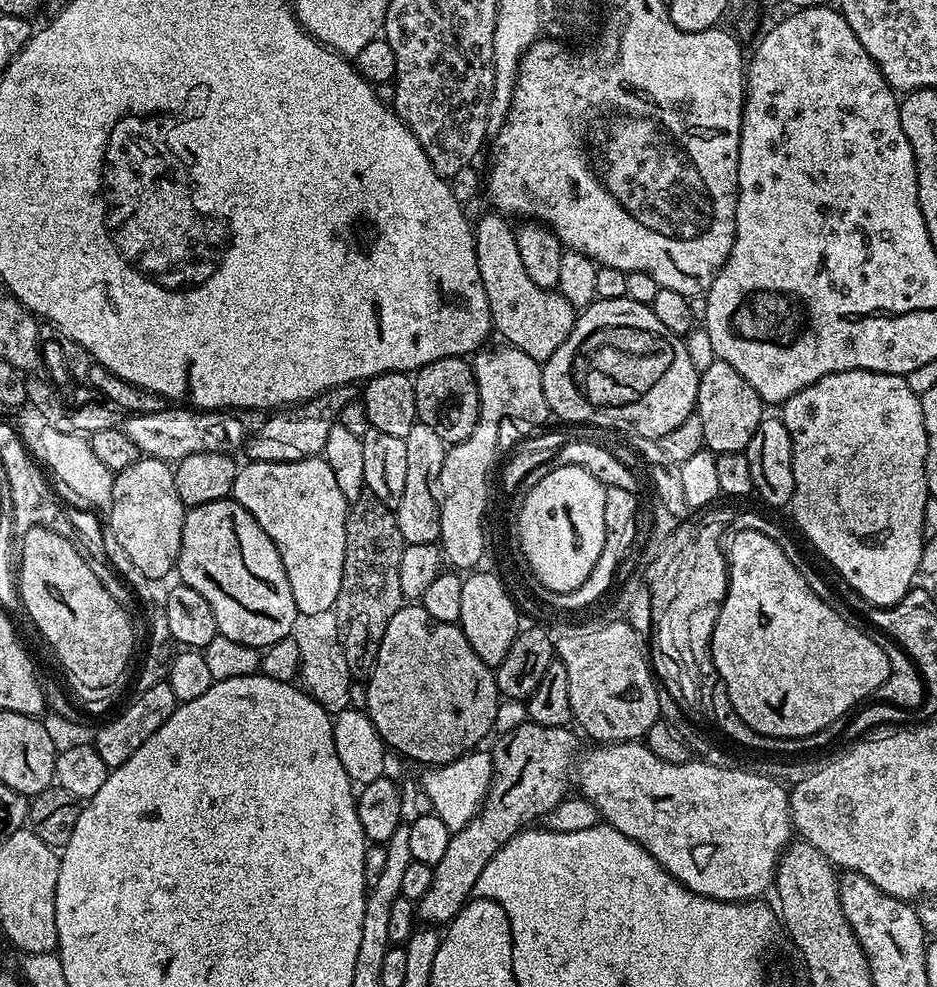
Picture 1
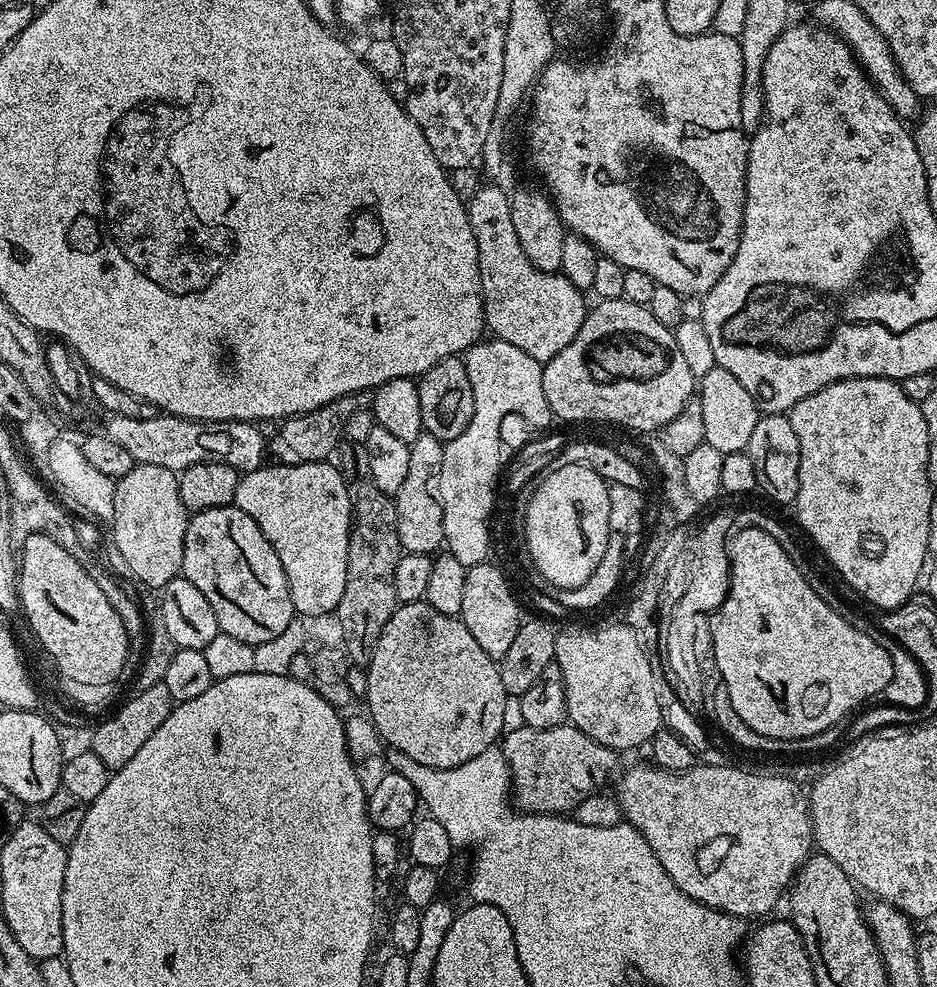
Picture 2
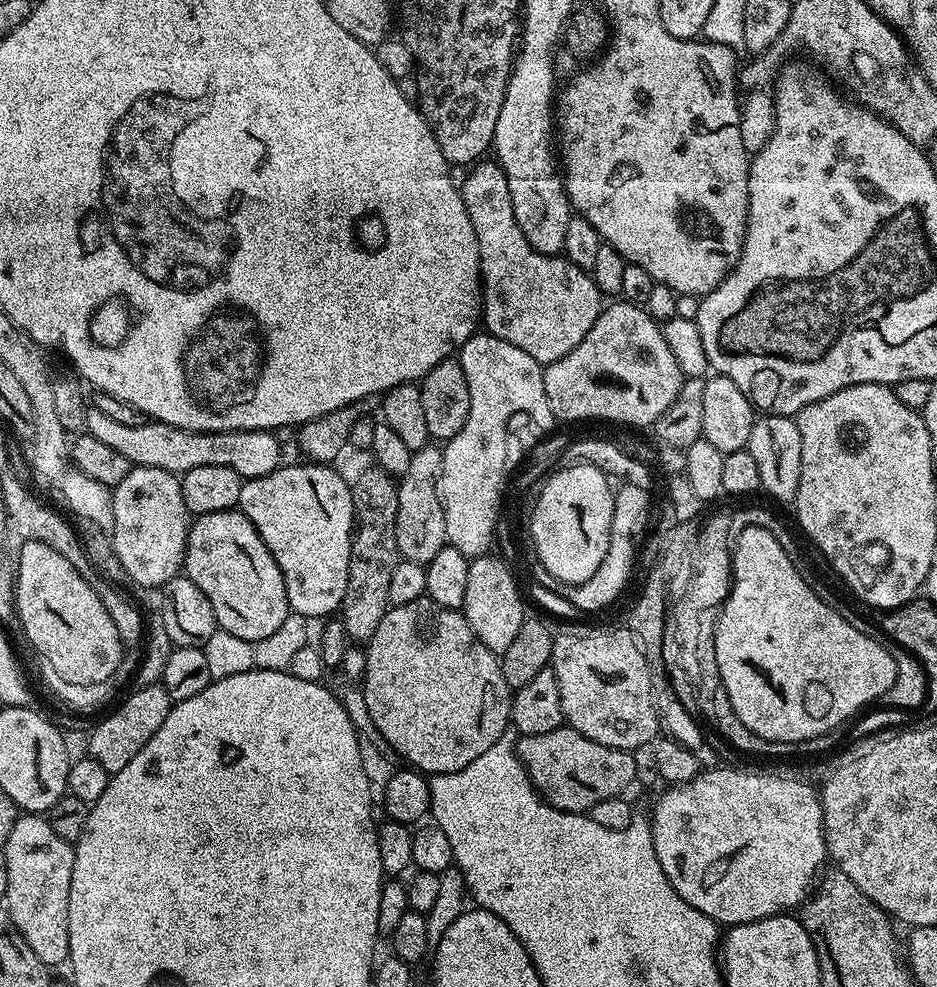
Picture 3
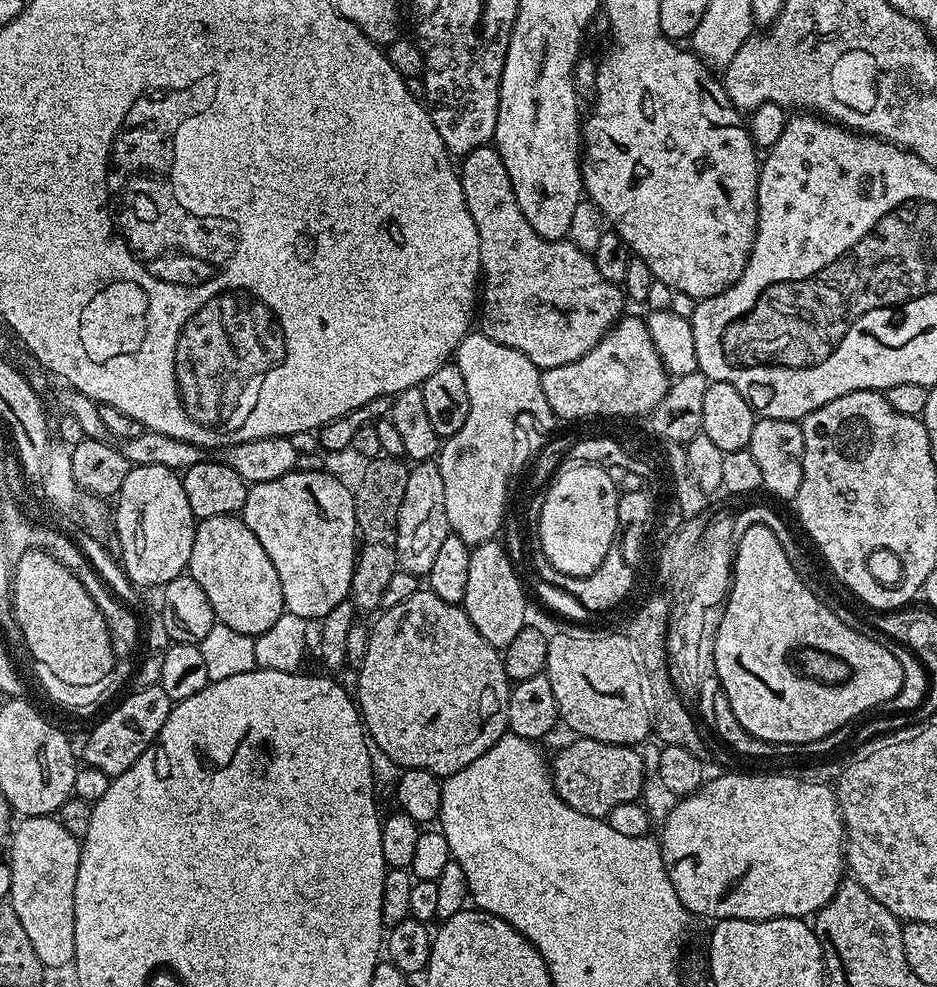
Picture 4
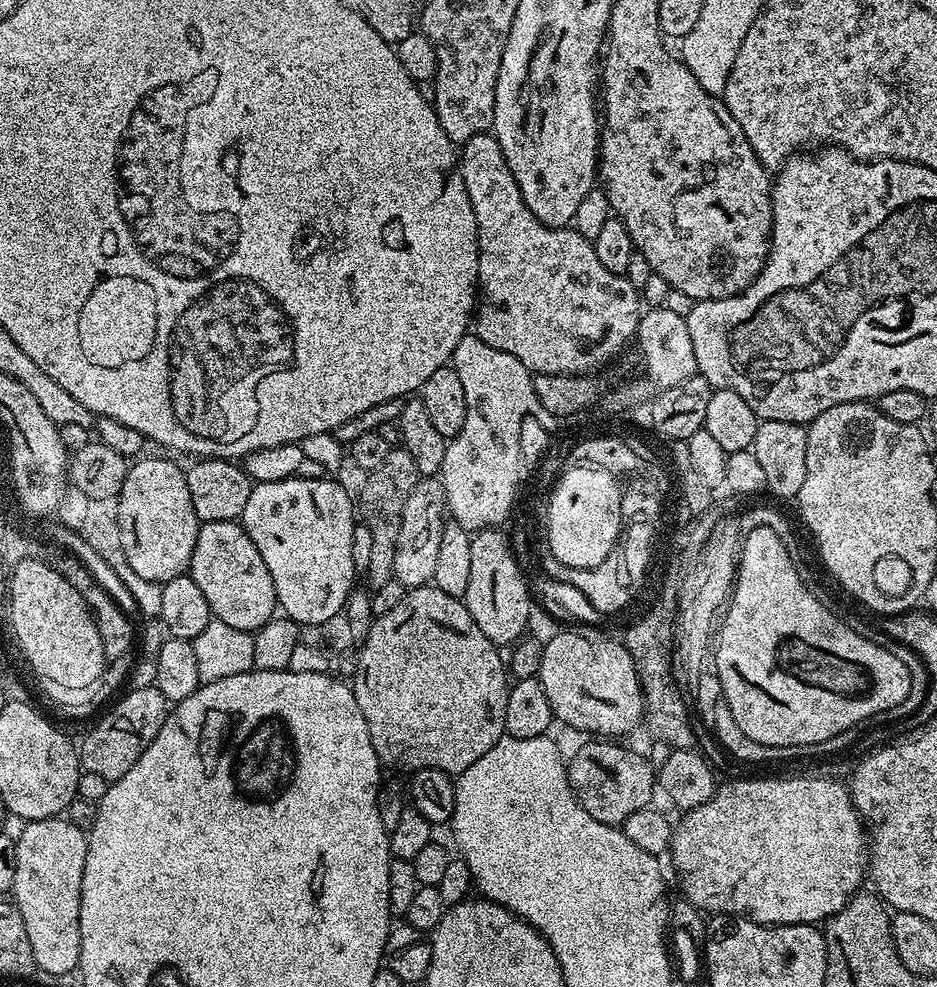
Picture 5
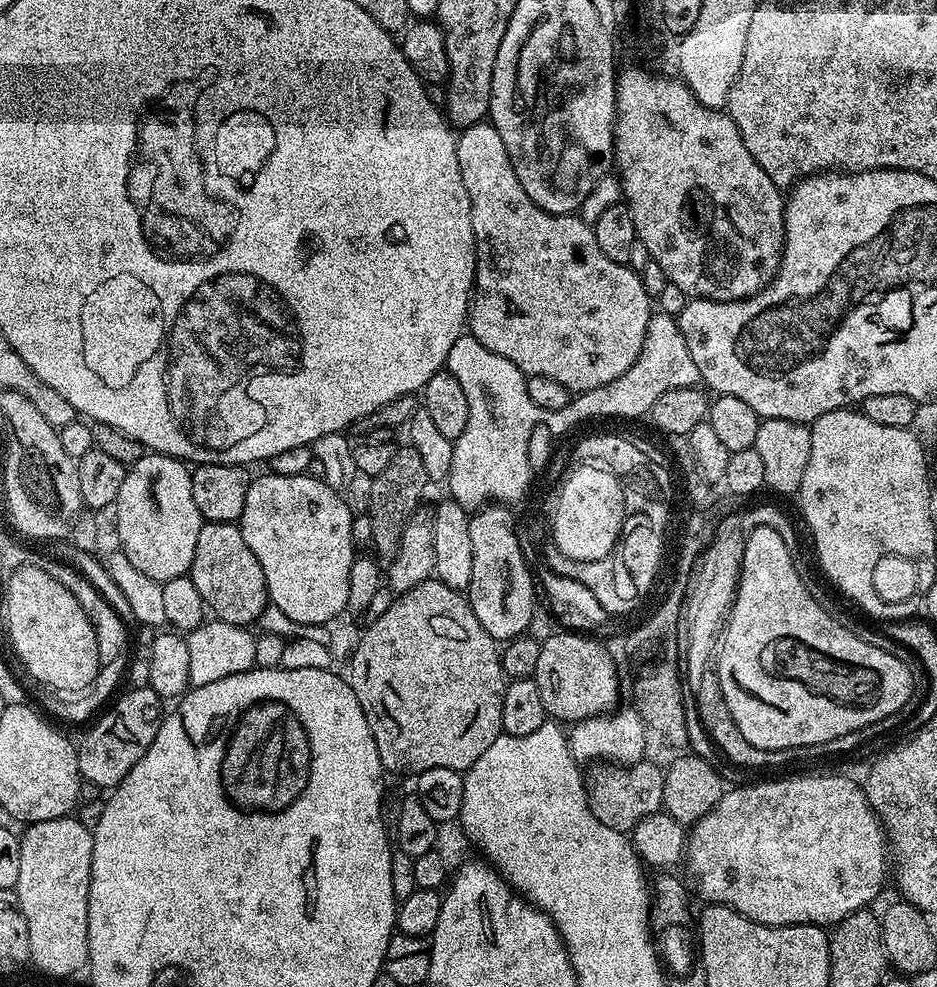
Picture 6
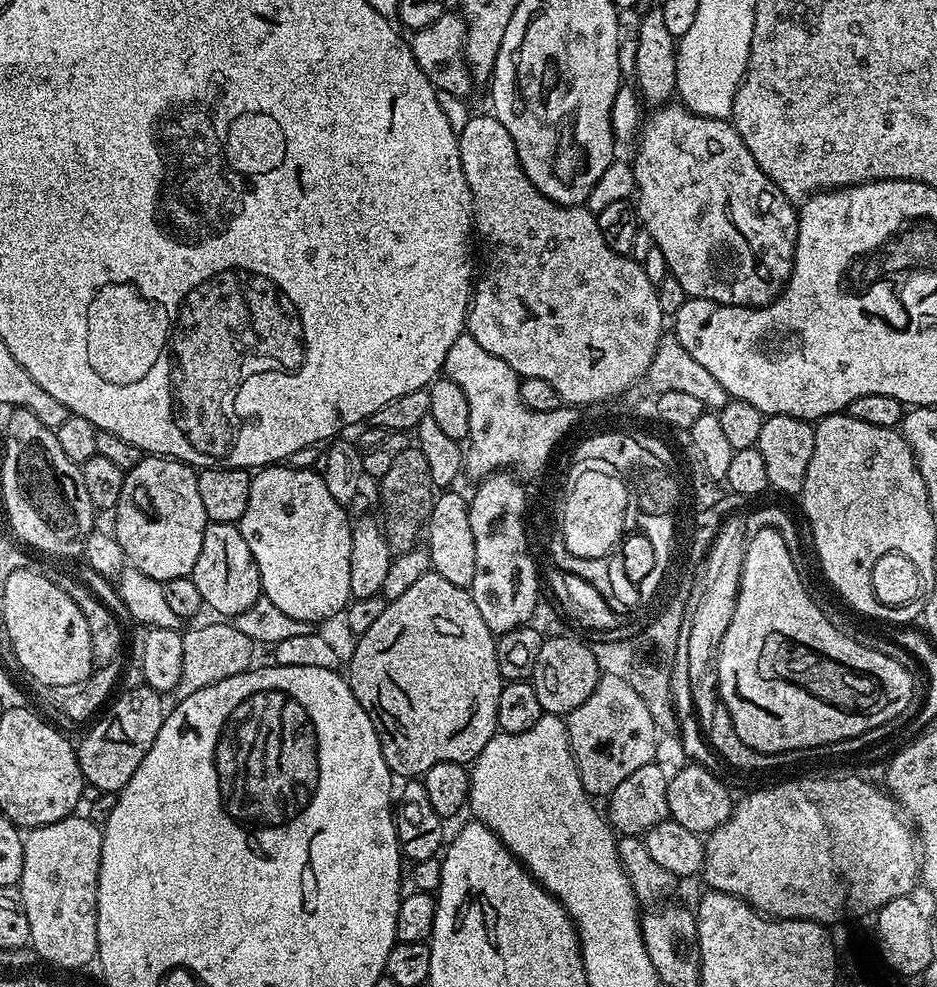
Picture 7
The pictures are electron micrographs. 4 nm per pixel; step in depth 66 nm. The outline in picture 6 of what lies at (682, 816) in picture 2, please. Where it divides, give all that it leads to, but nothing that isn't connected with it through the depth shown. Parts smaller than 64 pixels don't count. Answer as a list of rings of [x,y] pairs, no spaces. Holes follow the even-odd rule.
[[[788,776],[785,780],[764,780],[761,784],[732,786],[710,810],[687,833],[686,865],[692,875],[694,892],[708,904],[724,904],[735,908],[738,914],[750,918],[759,924],[768,924],[772,928],[787,924],[818,924],[835,926],[842,923],[850,914],[872,906],[884,888],[884,879],[890,876],[890,845],[884,835],[884,825],[880,817],[870,806],[868,796],[859,783],[855,784],[848,776]]]

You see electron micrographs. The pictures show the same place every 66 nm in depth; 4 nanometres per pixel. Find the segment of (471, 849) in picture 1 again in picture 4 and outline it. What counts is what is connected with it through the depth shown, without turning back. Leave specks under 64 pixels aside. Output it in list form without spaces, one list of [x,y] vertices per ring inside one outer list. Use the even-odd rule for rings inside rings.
[[[583,738],[573,739],[573,744],[568,744],[556,757],[551,757],[550,760],[550,775],[552,778],[552,784],[556,787],[556,793],[562,798],[562,802],[566,802],[574,810],[578,810],[582,814],[587,816],[598,816],[601,818],[607,818],[611,811],[616,806],[623,803],[630,803],[632,801],[639,801],[641,799],[640,791],[644,788],[644,760],[639,756],[635,747],[627,744],[607,744],[606,742],[598,742],[597,740],[585,740]]]

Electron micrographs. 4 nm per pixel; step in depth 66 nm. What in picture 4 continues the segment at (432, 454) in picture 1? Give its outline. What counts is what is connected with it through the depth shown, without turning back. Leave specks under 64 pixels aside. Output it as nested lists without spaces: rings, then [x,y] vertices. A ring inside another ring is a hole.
[[[413,463],[408,470],[406,494],[402,494],[402,506],[398,506],[396,562],[399,571],[409,572],[418,578],[427,577],[430,566],[434,563],[434,557],[449,534],[446,518],[446,486],[442,486],[439,463]]]

